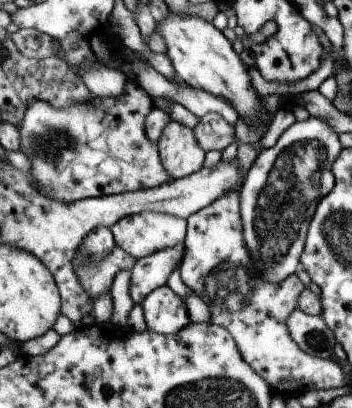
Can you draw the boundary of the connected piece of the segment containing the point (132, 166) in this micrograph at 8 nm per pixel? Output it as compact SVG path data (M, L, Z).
M127 82L127 92L119 98L95 96L93 102L73 104L69 108L57 108L53 102L35 100L29 104L19 128L23 154L31 158L33 178L39 191L46 197L63 202L79 201L93 197L132 193L163 186L172 180L165 170L158 141L149 140L145 134L145 118L153 110L154 98L136 82Z

